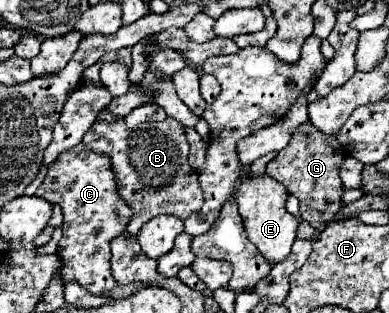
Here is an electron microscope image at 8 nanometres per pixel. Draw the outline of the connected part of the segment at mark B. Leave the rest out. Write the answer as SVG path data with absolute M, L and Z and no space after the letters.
M102 111L82 143L94 153L106 155L110 159L118 195L134 211L122 233L124 237L134 237L146 221L160 213L186 219L190 213L202 207L204 195L198 183L198 175L188 165L190 147L186 133L176 119L168 117L162 123L146 123L128 129L122 117L114 117Z

